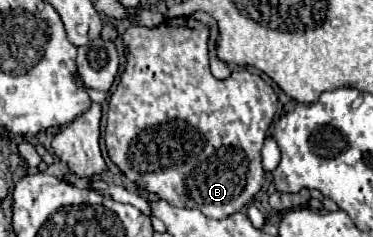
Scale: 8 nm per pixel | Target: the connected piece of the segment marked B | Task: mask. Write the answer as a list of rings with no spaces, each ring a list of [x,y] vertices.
[[[195,18],[165,20],[157,28],[131,26],[123,34],[123,44],[129,48],[127,68],[109,100],[105,130],[111,162],[131,182],[177,208],[197,208],[217,220],[243,212],[265,180],[261,148],[277,114],[273,88],[247,70],[241,70],[239,80],[215,80],[209,70],[209,28]]]

